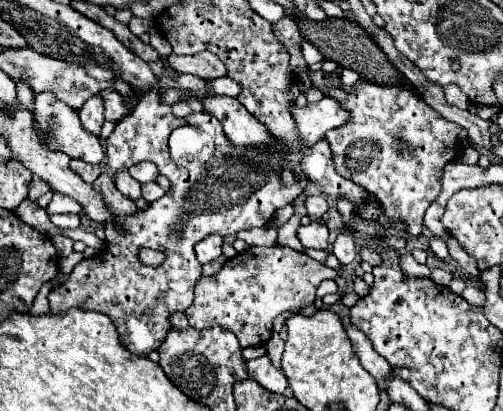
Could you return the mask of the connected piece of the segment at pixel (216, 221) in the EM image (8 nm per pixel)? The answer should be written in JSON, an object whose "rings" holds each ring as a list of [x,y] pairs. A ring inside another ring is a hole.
{"rings":[[[156,91],[146,93],[138,101],[138,105],[130,113],[130,117],[124,117],[124,121],[118,121],[112,135],[106,139],[106,155],[108,155],[106,169],[110,173],[118,173],[118,171],[124,171],[126,165],[136,165],[138,161],[152,161],[152,163],[156,163],[160,175],[166,175],[170,179],[172,189],[160,201],[150,203],[148,209],[138,211],[136,215],[130,215],[130,217],[120,217],[120,223],[124,227],[124,235],[118,233],[112,227],[112,223],[104,225],[106,249],[92,259],[80,261],[74,267],[70,279],[62,287],[54,289],[48,295],[50,311],[52,313],[66,313],[72,307],[78,307],[84,311],[100,311],[112,319],[112,323],[116,325],[116,329],[120,333],[122,343],[130,349],[130,353],[148,355],[150,351],[156,351],[162,345],[168,331],[172,329],[170,315],[174,311],[186,311],[188,305],[192,305],[192,301],[194,301],[194,287],[196,287],[196,281],[202,277],[202,265],[196,257],[194,245],[210,233],[228,235],[228,233],[236,233],[242,229],[264,226],[264,223],[268,223],[272,219],[272,215],[278,207],[292,203],[306,187],[306,183],[302,183],[302,185],[298,183],[294,187],[284,187],[278,181],[280,167],[284,167],[284,165],[292,165],[298,171],[298,177],[306,179],[306,175],[300,171],[300,155],[292,153],[282,141],[280,141],[280,147],[274,147],[272,151],[270,151],[270,147],[248,147],[248,149],[234,147],[228,143],[228,139],[222,131],[222,125],[220,125],[220,121],[216,121],[216,117],[212,117],[208,113],[194,113],[184,119],[178,119],[172,115],[170,105],[160,101],[160,95]],[[176,129],[180,129],[180,139],[170,141],[170,135]],[[140,247],[150,247],[150,249],[162,251],[166,255],[166,261],[156,269],[142,265],[138,261]],[[130,319],[136,319],[138,327],[132,329],[128,323]]]}

